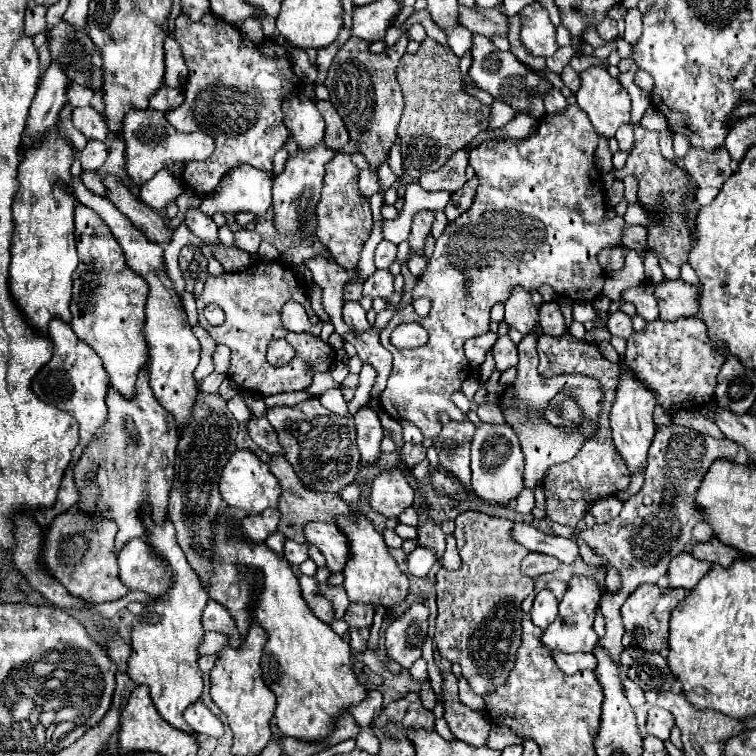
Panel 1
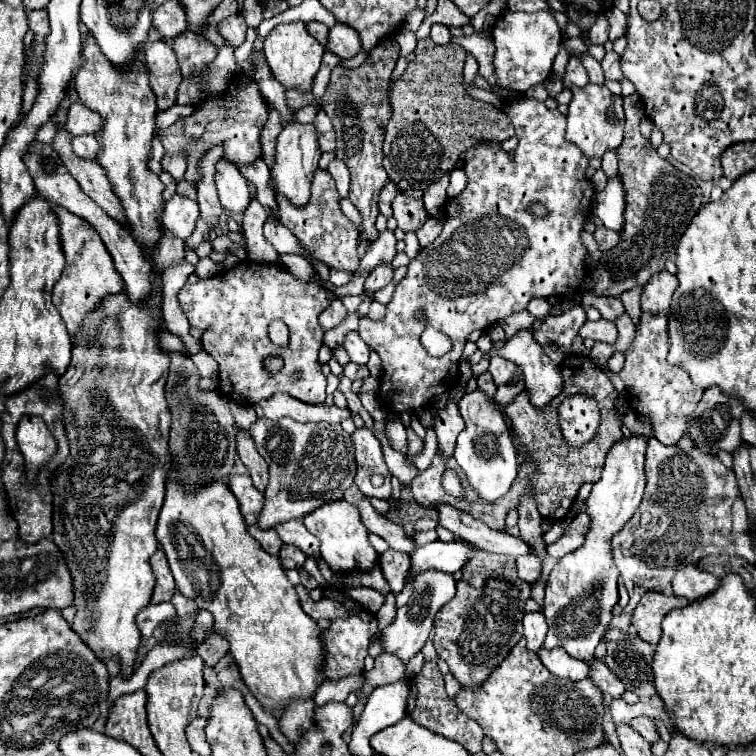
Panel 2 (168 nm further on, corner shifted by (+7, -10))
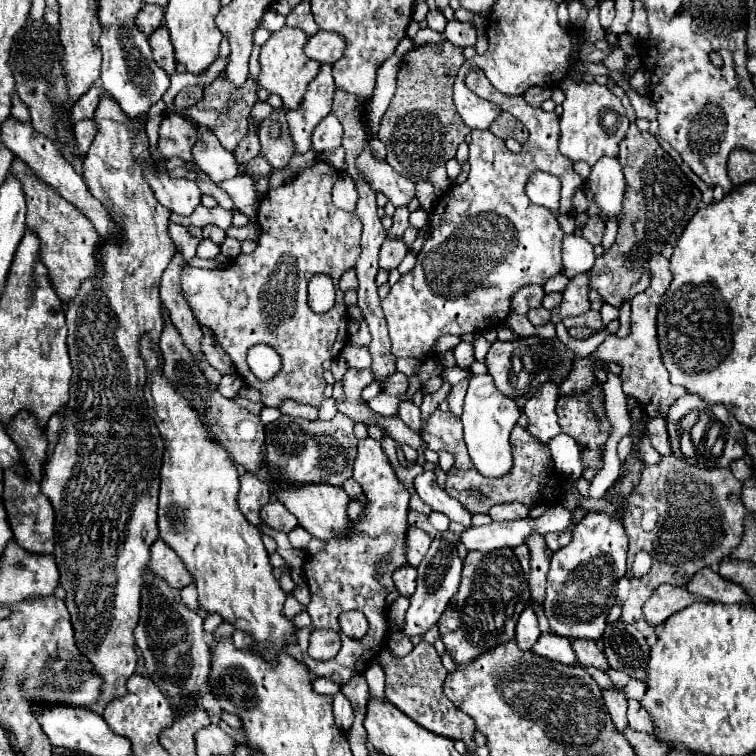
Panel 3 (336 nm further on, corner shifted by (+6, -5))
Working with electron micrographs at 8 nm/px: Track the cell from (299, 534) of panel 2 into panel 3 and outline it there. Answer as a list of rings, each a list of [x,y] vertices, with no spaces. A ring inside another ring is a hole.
[[[276,499],[268,501],[260,509],[260,519],[264,525],[268,525],[276,531],[284,531],[284,533],[290,533],[298,525],[298,519],[282,503],[276,503]]]

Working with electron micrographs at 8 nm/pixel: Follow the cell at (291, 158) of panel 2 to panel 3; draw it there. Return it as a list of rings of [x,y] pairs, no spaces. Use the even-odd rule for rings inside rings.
[[[320,67],[320,73],[314,77],[314,81],[308,83],[304,103],[296,111],[288,111],[286,119],[296,143],[296,153],[310,151],[310,135],[314,127],[330,113],[334,91],[336,85],[332,79],[332,69]]]

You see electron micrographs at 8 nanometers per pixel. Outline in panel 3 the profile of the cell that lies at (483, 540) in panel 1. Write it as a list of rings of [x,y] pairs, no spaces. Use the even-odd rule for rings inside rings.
[[[510,547],[480,553],[468,551],[462,569],[462,583],[458,593],[450,599],[442,613],[438,627],[454,663],[464,665],[476,659],[476,655],[514,639],[516,619],[528,603],[528,581]]]

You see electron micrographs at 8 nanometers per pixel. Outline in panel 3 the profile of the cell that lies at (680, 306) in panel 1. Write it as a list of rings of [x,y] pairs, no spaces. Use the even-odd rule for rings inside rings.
[[[660,253],[652,255],[648,261],[648,271],[650,271],[650,289],[656,291],[658,295],[662,295],[672,281],[672,271],[670,271],[668,259],[664,259]]]

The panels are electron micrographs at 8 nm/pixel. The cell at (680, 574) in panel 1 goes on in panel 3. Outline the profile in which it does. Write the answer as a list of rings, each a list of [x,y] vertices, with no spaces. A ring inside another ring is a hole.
[[[704,569],[704,571],[700,571],[700,575],[694,575],[692,583],[688,583],[686,589],[692,591],[694,595],[714,601],[714,603],[726,603],[726,605],[750,603],[752,605],[752,599],[740,585],[720,577],[712,569]]]

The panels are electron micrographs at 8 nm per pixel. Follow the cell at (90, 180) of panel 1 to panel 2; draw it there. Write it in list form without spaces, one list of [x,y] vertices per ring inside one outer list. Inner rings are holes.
[[[47,122],[41,126],[41,130],[37,132],[37,140],[39,142],[45,142],[45,144],[53,144],[53,138],[55,138],[55,132],[57,132],[57,126],[55,122]]]

